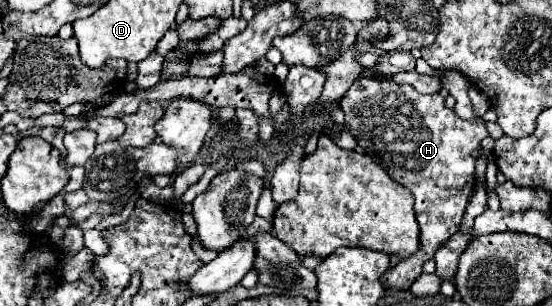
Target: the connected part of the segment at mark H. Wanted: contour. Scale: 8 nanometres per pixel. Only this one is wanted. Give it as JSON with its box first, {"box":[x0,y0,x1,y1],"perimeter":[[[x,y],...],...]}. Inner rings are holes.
{"box":[340,77,488,289],"perimeter":[[[360,77],[340,99],[340,109],[346,115],[346,127],[364,147],[364,151],[382,165],[390,177],[408,187],[416,199],[414,211],[420,225],[420,247],[388,273],[382,275],[386,287],[408,289],[422,273],[426,259],[450,239],[470,203],[476,177],[476,159],[472,153],[480,149],[480,141],[488,135],[486,121],[476,117],[472,121],[460,119],[454,111],[446,109],[440,93],[422,95],[410,85],[398,85],[392,79]]]}

